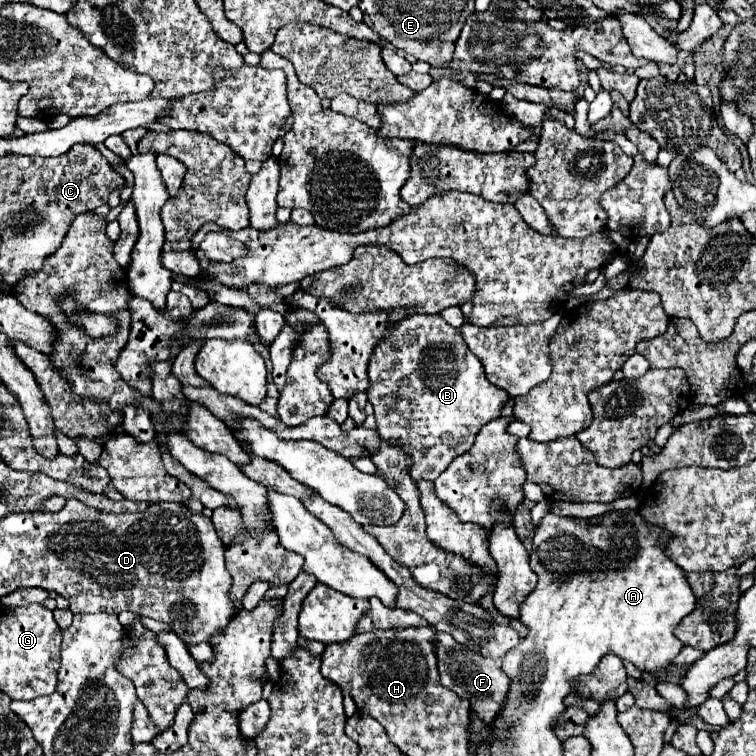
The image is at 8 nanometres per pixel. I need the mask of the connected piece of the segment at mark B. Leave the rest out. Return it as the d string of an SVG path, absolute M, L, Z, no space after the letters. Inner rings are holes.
M411 316L399 324L391 324L369 360L371 392L369 402L375 408L377 432L383 440L399 442L413 458L413 480L435 480L457 456L465 454L479 430L501 416L501 408L509 400L507 392L495 388L483 372L479 358L467 348L461 332L449 326L441 316Z

